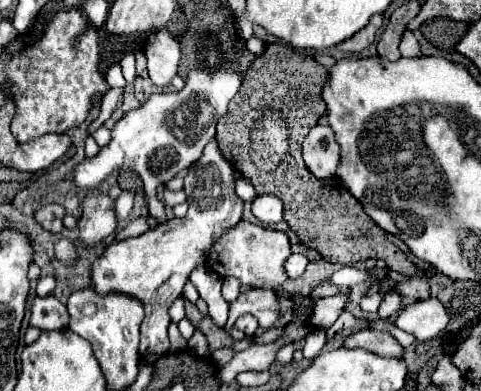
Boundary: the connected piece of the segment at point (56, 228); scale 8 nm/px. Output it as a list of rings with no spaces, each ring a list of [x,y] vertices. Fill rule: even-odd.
[[[48,203],[48,205],[42,205],[42,207],[34,213],[34,219],[36,219],[46,231],[60,233],[64,215],[66,215],[66,209],[64,209],[62,205],[58,205],[58,203]]]

